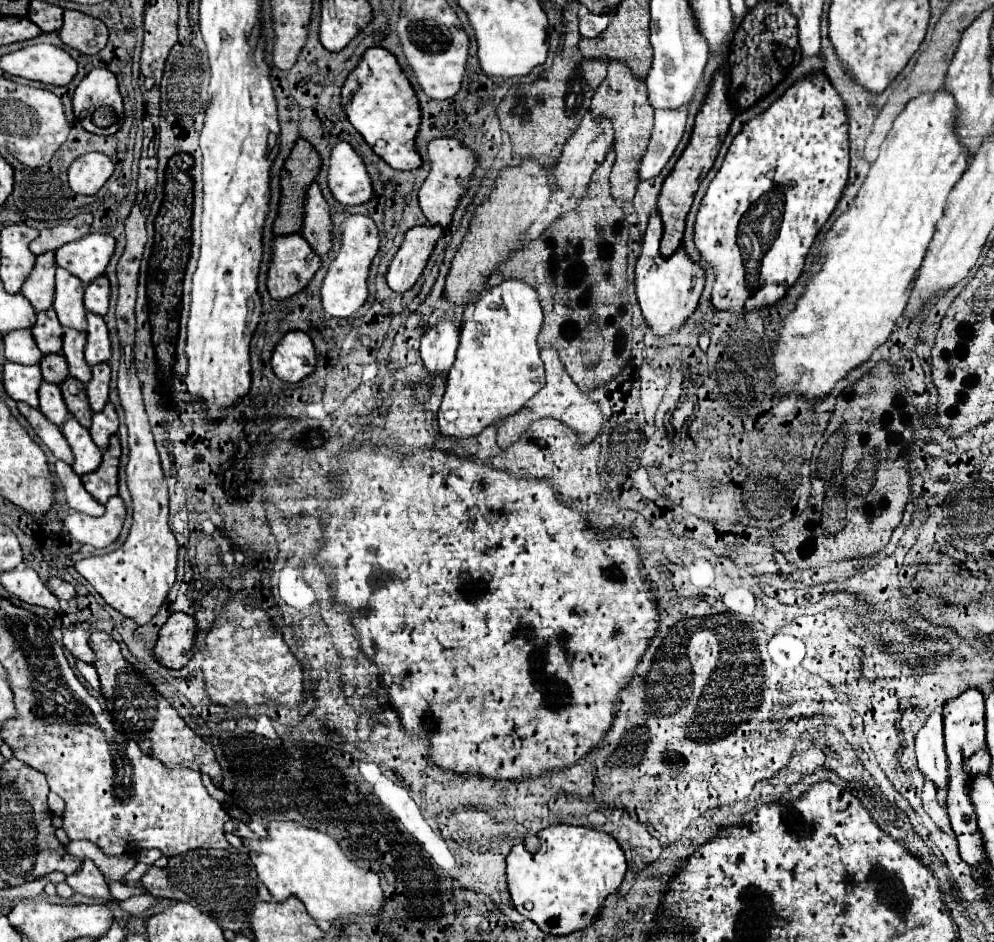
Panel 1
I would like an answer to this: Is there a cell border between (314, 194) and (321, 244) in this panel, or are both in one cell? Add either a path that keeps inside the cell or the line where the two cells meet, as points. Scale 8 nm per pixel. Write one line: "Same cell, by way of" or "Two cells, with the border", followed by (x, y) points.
Same cell, by way of (316, 216)

